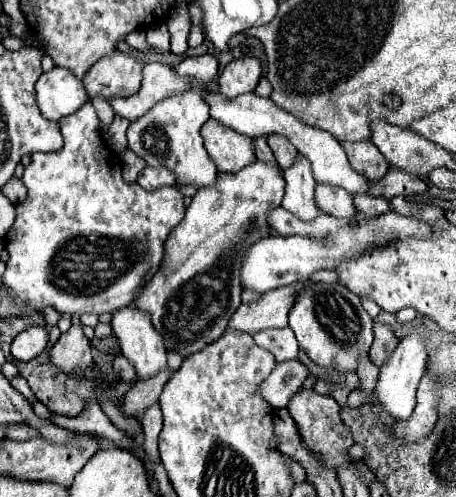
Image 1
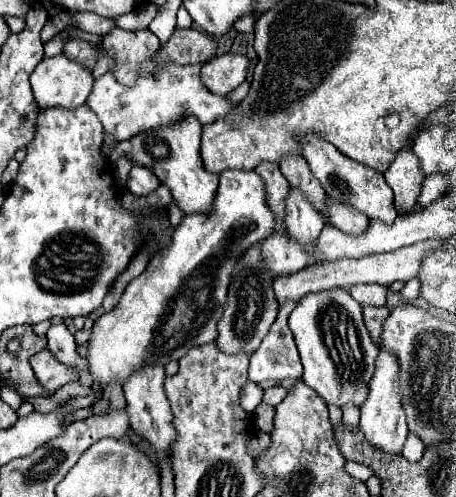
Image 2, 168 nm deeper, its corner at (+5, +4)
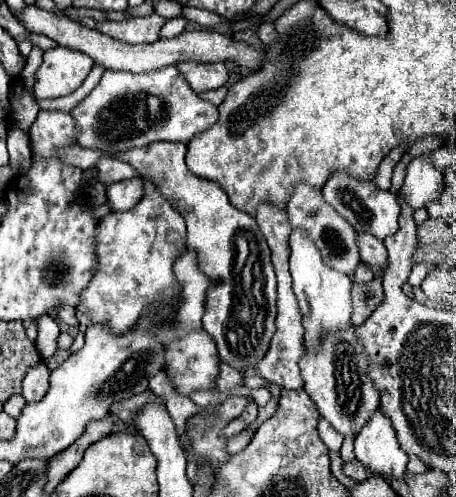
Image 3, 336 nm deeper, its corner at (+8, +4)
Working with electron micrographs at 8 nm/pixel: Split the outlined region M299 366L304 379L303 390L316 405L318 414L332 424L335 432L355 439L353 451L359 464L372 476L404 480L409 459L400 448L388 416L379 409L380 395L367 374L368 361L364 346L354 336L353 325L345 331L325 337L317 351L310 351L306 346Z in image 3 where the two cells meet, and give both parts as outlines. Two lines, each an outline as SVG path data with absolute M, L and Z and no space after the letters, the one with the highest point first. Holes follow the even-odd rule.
M353 325L345 331L325 337L317 351L310 351L306 346L299 366L304 379L303 390L316 405L318 414L328 420L338 434L353 438L357 436L379 409L380 395L367 374L368 361L364 346L354 336Z
M378 409L354 437L355 459L371 475L404 480L408 456L400 448L388 416Z

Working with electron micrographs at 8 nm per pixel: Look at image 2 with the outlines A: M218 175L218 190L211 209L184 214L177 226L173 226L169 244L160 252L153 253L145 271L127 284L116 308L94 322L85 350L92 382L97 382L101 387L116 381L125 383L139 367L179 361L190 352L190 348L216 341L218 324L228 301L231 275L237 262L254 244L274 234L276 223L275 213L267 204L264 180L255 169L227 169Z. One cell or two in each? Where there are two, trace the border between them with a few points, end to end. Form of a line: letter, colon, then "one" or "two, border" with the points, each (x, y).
A: one

